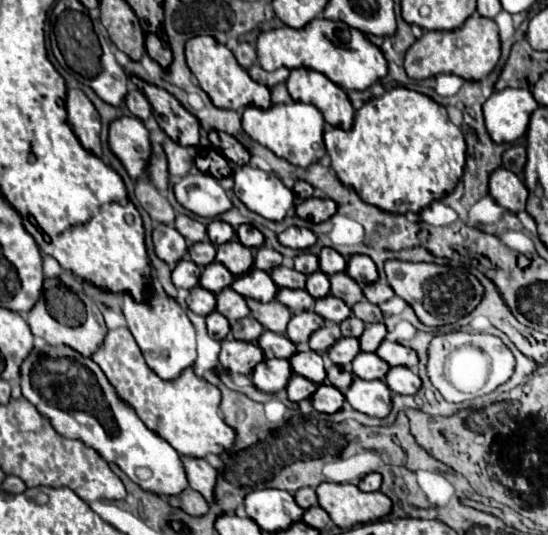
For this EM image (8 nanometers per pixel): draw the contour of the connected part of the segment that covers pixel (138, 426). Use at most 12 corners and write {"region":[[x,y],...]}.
{"region":[[36,338],[22,396],[144,490],[188,488],[180,454],[92,358]]}

